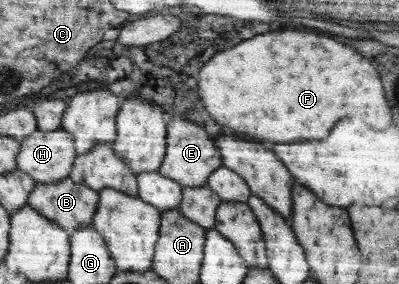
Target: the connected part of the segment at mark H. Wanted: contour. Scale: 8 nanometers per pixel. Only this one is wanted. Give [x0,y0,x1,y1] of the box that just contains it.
[16,130,76,184]

